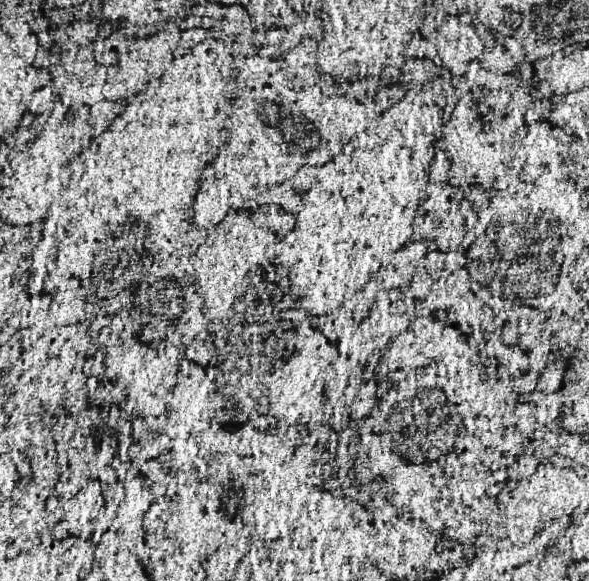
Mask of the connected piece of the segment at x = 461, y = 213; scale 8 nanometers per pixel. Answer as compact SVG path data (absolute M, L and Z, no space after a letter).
M463 201L453 213L451 217L439 227L439 235L437 235L437 249L439 251L457 251L463 243L463 237L469 233L467 227L467 219L473 217L475 211L469 205L469 201Z

